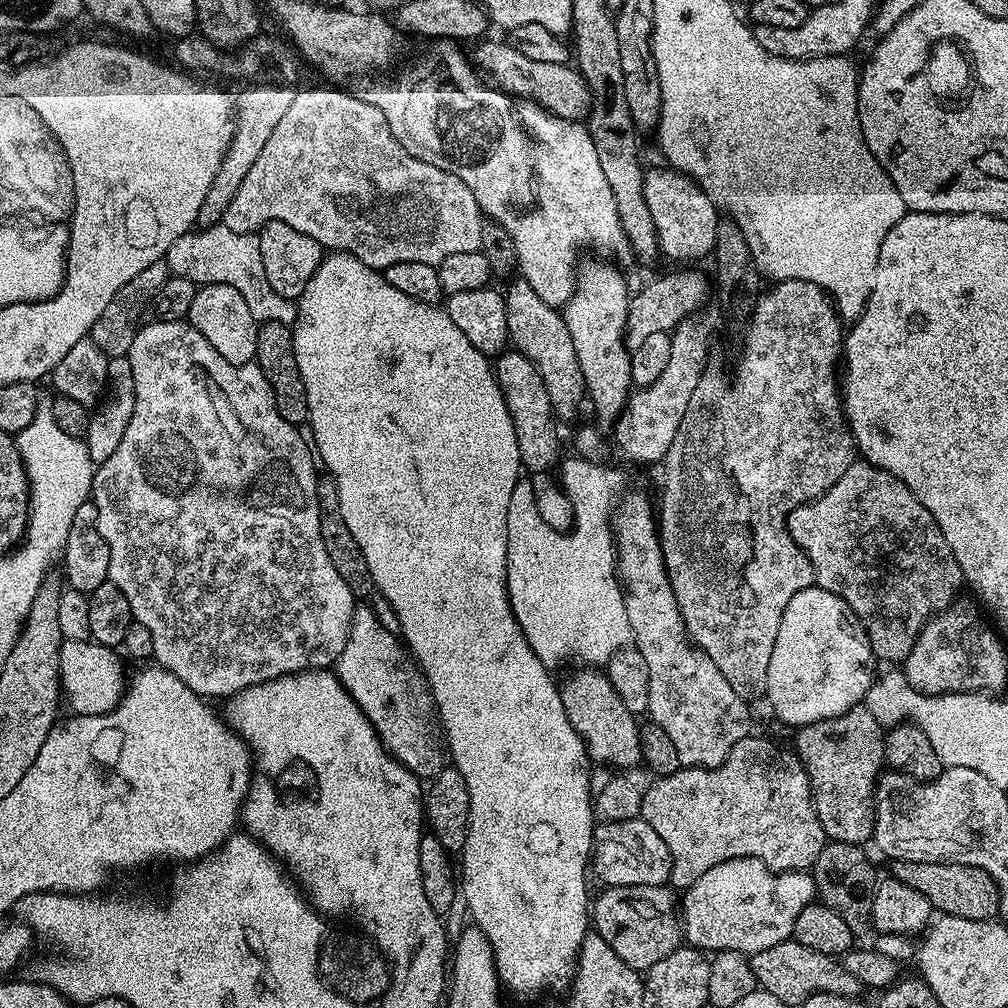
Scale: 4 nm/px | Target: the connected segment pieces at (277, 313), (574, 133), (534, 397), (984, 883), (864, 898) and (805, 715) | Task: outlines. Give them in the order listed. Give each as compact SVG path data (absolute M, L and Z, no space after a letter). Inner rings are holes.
M222 222L208 228L193 230L178 238L170 246L164 261L171 275L186 278L197 286L214 284L233 287L246 299L246 306L258 324L266 321L282 321L291 325L296 319L296 304L274 293L270 282L266 280L261 242L257 233L235 234Z
M440 42L435 45L436 49L425 58L424 64L416 64L409 72L401 74L397 80L392 80L389 84L376 84L366 93L366 99L382 110L394 138L402 142L402 146L411 156L418 158L422 162L430 162L430 166L438 166L438 170L453 172L466 186L470 186L470 194L478 202L480 211L485 217L498 222L500 226L506 226L506 234L514 238L514 250L516 251L516 262L519 275L530 286L534 286L534 291L538 293L538 298L546 302L550 307L557 310L563 309L572 297L572 291L576 289L576 277L578 267L576 268L576 255L580 252L583 244L589 244L592 248L601 248L604 252L625 252L629 251L628 238L622 230L622 222L618 218L618 202L614 190L610 190L610 185L606 183L606 174L602 171L602 162L598 162L598 150L594 150L594 142L590 138L587 127L583 123L575 120L563 120L547 112L539 104L529 103L528 108L523 108L521 101L517 97L500 91L499 88L491 83L480 81L481 73L474 67L473 61L468 60L459 52L457 45L452 42Z
M505 350L495 357L494 371L498 386L506 398L510 418L514 422L514 432L518 434L521 465L532 472L544 472L552 467L555 469L561 459L560 436L556 433L557 421L550 406L550 394L546 394L546 386L542 382L542 374L538 374L538 366L534 366L534 362L526 358L526 354Z
M895 861L891 875L922 894L941 915L971 918L975 921L993 919L1000 908L997 884L981 867L966 863L930 863Z
M837 840L825 843L824 849L813 862L810 875L816 882L818 900L834 910L846 926L850 926L853 937L860 938L863 932L871 933L872 911L874 910L874 894L878 883L878 875L868 861L865 849L858 844L838 842Z
M813 586L798 590L798 594L786 602L782 626L778 626L778 638L774 638L774 654L770 654L768 671L767 703L772 703L782 723L793 724L796 730L826 718L838 718L846 714L846 710L857 707L870 690L874 679L872 664L874 657L868 635L848 603L838 594L830 594L830 590L825 588Z

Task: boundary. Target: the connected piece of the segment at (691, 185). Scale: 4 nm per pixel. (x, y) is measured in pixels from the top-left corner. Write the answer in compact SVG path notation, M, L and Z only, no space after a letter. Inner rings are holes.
M671 166L649 167L644 173L644 197L654 218L661 253L672 260L696 260L716 247L716 231L722 223L718 209L704 189L686 172Z

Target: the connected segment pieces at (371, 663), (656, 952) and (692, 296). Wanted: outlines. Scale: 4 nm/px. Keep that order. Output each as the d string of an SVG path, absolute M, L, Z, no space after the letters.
M356 607L346 646L342 646L342 654L338 654L334 671L380 735L388 755L405 764L414 775L431 778L446 766L442 725L419 667L410 659L394 632L393 636L391 630L376 617L374 609Z
M624 886L603 889L600 897L595 897L590 908L590 920L595 935L600 936L626 966L638 973L645 973L654 962L662 962L682 944L682 916L678 911L678 896L671 887Z
M668 272L665 274L665 276L660 276L657 278L657 280L652 280L649 282L648 285L645 286L644 289L641 290L640 293L633 295L631 299L629 299L628 302L628 317L626 318L626 330L624 331L624 335L626 337L626 343L629 347L629 349L637 348L638 346L642 346L643 340L646 338L651 338L654 334L662 334L663 332L671 333L672 329L678 327L681 323L681 321L687 319L688 317L691 317L693 314L699 313L696 312L699 310L700 307L704 304L704 299L707 298L708 292L710 296L710 290L709 290L710 282L704 278L703 274L700 272Z

